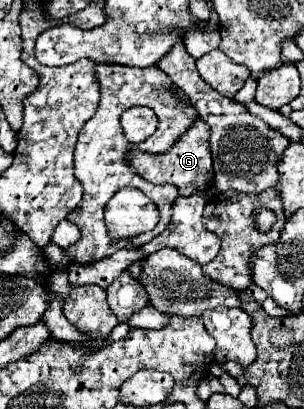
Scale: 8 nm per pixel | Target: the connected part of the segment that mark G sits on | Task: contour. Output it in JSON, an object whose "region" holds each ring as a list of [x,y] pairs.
{"region":[[[195,119],[193,125],[173,143],[173,147],[165,153],[143,153],[135,151],[129,155],[129,163],[137,175],[157,185],[175,185],[179,187],[179,195],[195,195],[205,193],[205,189],[213,183],[213,167],[209,153],[209,133],[211,127],[203,119]]]}

